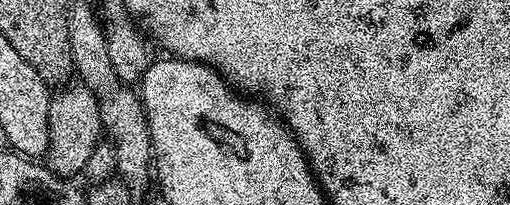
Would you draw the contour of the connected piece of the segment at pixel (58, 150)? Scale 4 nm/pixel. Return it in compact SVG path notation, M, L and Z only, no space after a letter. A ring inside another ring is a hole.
M81 82L59 87L50 97L48 106L48 138L50 147L44 153L44 164L61 178L74 178L86 167L92 150L103 139L104 129L100 106L93 92Z

